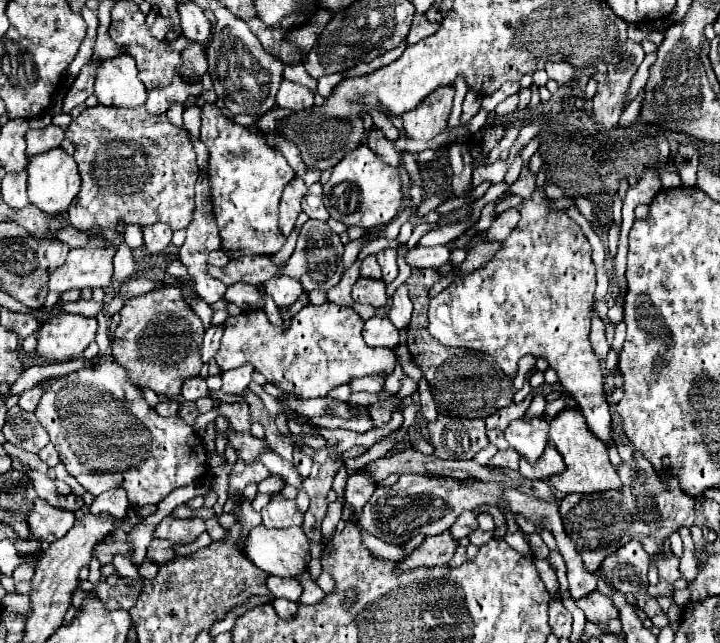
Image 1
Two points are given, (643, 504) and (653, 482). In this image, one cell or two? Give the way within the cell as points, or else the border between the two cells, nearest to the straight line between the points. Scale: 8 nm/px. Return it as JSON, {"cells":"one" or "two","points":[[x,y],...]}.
{"cells":"one","points":[[644,493]]}

